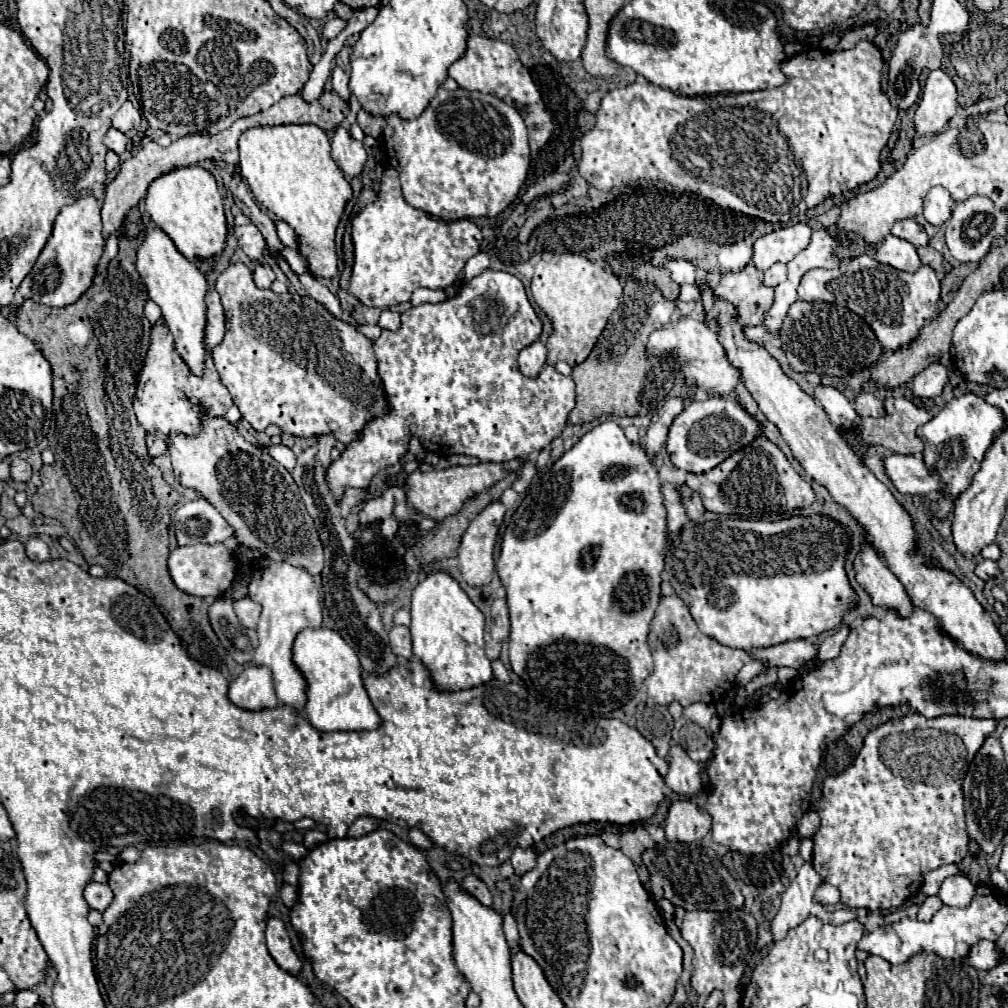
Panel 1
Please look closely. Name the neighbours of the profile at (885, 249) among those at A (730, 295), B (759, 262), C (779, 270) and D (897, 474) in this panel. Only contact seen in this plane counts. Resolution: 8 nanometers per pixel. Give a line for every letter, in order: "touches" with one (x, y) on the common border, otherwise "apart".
A: apart
B: apart
C: apart
D: apart

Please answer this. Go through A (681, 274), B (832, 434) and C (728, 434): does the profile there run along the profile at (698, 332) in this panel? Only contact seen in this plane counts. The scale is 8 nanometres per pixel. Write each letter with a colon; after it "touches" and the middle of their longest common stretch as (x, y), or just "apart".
A: apart
B: touches (727, 355)
C: touches (722, 396)

